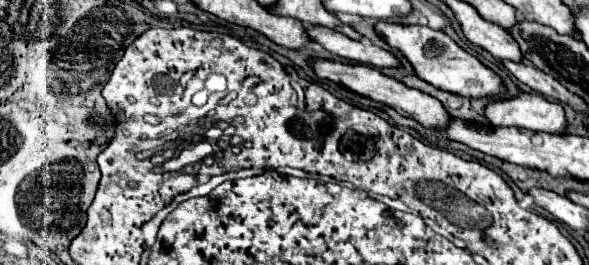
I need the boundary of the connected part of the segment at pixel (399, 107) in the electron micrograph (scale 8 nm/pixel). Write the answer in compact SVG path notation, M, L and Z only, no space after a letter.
M318 59L318 61L312 61L312 67L316 71L318 77L322 79L330 79L334 83L340 83L344 87L348 87L350 91L354 93L360 93L364 97L370 97L374 101L382 101L386 105L390 105L392 109L396 109L400 115L404 117L412 117L416 119L420 125L428 127L428 129L436 129L436 131L442 131L448 127L450 123L450 113L444 109L444 105L434 99L432 95L426 95L418 89L412 89L412 87L406 87L404 83L380 73L378 69L374 67L368 67L368 65L346 65L346 63L338 63L338 61L326 61L326 59Z

